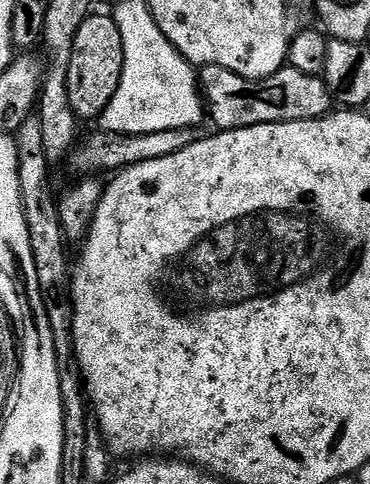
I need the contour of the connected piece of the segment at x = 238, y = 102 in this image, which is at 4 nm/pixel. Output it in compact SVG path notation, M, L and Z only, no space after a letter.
M206 65L199 70L198 84L206 102L206 113L217 130L245 129L270 123L309 121L333 112L334 100L323 76L302 75L302 71L285 67L261 81L248 81L226 67Z

